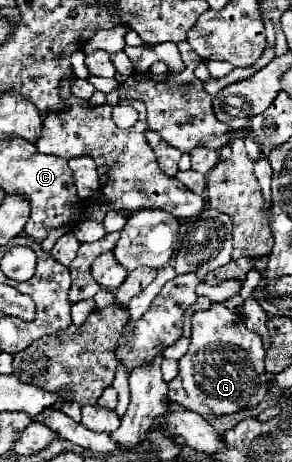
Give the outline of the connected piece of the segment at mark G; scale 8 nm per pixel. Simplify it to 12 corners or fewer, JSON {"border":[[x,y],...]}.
{"border":[[214,302],[192,316],[168,398],[206,416],[268,394],[262,338]]}

